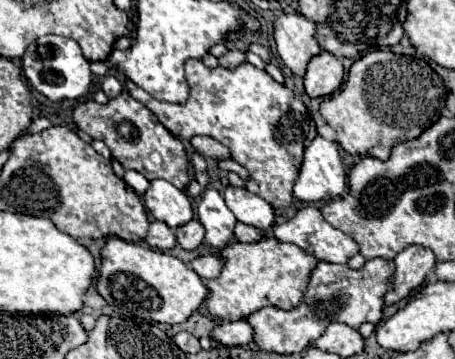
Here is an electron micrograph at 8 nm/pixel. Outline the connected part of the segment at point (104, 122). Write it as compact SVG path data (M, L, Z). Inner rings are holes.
M126 90L110 100L108 104L98 104L94 100L82 102L74 110L74 122L80 130L90 134L96 140L102 140L112 156L126 168L126 170L138 170L148 180L164 178L176 188L184 190L190 182L188 176L188 156L184 144L166 130L158 118L140 102L136 102Z

